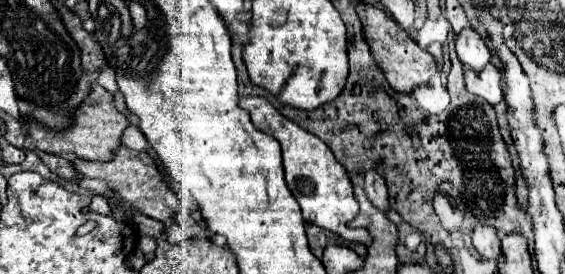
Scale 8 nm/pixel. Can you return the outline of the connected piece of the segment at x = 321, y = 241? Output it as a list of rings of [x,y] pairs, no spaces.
[[[306,224],[306,234],[308,234],[308,244],[310,244],[310,250],[314,252],[314,256],[322,258],[322,252],[324,252],[324,246],[326,244],[344,244],[344,240],[334,234],[334,232],[328,232],[328,230],[322,230],[314,224]]]

